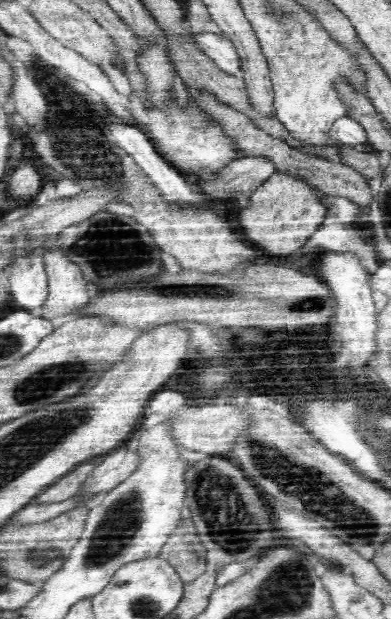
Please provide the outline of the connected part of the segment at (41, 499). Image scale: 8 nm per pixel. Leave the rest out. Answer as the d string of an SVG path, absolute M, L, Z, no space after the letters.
M98 455L90 460L82 461L73 471L66 473L55 483L48 485L44 490L40 491L34 502L38 504L62 502L67 498L74 497L80 492L80 488L86 482L88 474L98 466L99 462L102 462L103 457L106 455Z

